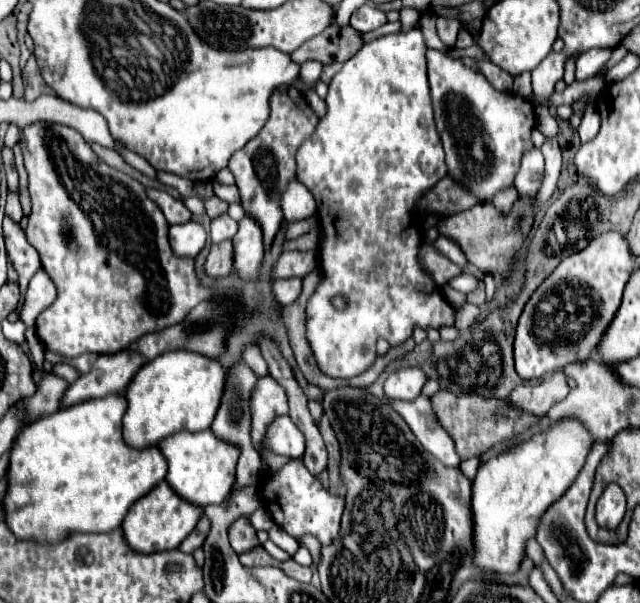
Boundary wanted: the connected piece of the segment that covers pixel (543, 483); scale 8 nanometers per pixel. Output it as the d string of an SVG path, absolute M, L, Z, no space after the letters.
M564 418L554 422L546 432L532 436L526 442L520 442L502 454L484 462L472 484L472 514L474 514L474 564L496 570L496 572L516 572L520 560L524 558L524 544L528 538L534 538L540 516L554 504L580 474L588 452L592 450L592 436L578 418Z

